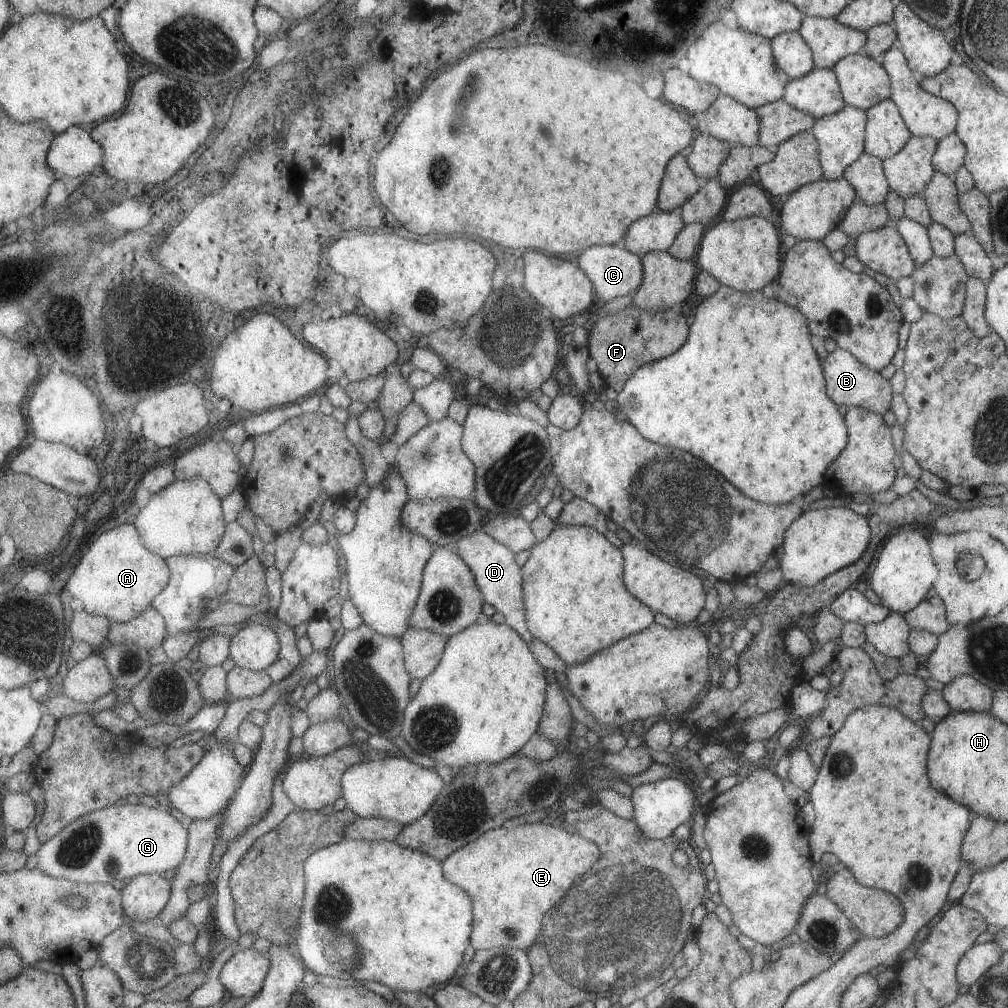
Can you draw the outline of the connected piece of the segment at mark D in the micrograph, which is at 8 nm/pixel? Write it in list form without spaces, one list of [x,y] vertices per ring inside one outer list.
[[[481,529],[461,537],[452,547],[473,573],[474,583],[482,596],[481,600],[491,604],[496,612],[500,612],[504,616],[504,623],[529,644],[532,634],[527,630],[524,621],[521,569],[513,560],[514,554]]]

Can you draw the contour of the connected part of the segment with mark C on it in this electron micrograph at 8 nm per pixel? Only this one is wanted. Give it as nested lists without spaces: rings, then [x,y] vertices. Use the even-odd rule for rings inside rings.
[[[593,245],[578,254],[578,267],[589,277],[597,293],[599,304],[611,301],[616,296],[635,292],[642,283],[642,264],[640,257],[630,253],[625,247],[614,245]]]

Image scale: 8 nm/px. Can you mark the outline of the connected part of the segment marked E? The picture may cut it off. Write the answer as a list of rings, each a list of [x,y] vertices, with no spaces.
[[[541,822],[537,823],[524,823],[517,825],[516,827],[507,828],[505,826],[485,831],[481,836],[478,836],[475,840],[469,842],[465,846],[453,851],[447,859],[442,860],[444,866],[444,876],[457,885],[463,892],[469,896],[472,906],[472,931],[470,932],[470,944],[475,951],[485,950],[495,947],[512,948],[526,951],[533,943],[536,942],[537,935],[540,934],[541,919],[544,918],[545,912],[549,908],[555,906],[555,904],[564,896],[564,892],[567,888],[571,887],[577,879],[587,874],[590,868],[597,862],[600,855],[599,849],[595,844],[585,840],[582,836],[579,836],[577,832],[569,828],[554,827]]]

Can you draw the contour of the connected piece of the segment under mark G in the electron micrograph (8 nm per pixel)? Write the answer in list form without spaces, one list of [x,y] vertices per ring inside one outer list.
[[[142,803],[99,809],[68,824],[57,836],[39,846],[37,868],[49,876],[69,879],[78,883],[112,883],[113,880],[130,881],[136,876],[167,872],[179,868],[188,854],[190,832],[187,822],[179,822],[164,808],[147,807]]]

